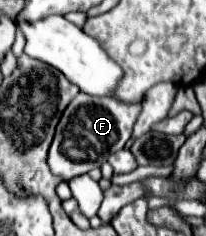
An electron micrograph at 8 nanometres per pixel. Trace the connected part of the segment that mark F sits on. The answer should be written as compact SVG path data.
M79 93L65 109L55 139L49 149L49 167L53 173L63 177L65 181L89 173L99 167L99 163L113 151L125 147L131 137L131 129L141 113L141 105L137 103L119 103L111 97L89 97L87 93Z

